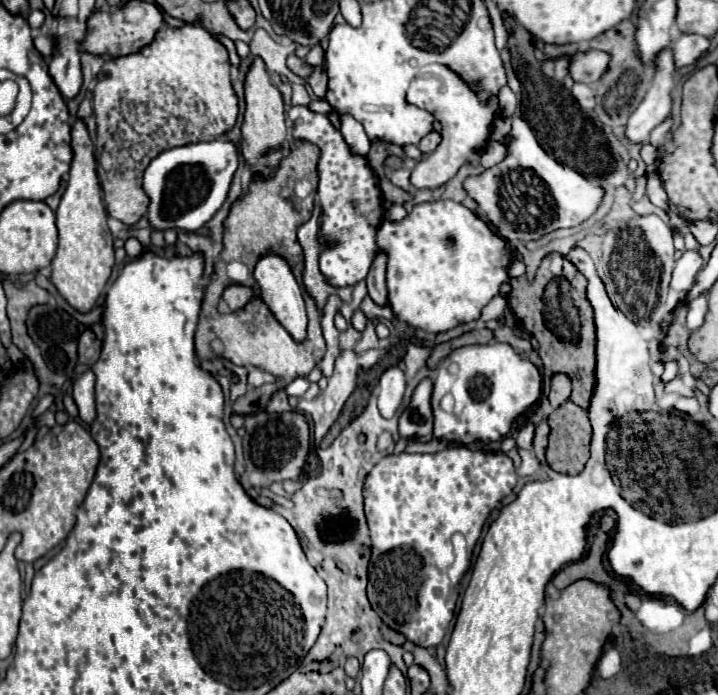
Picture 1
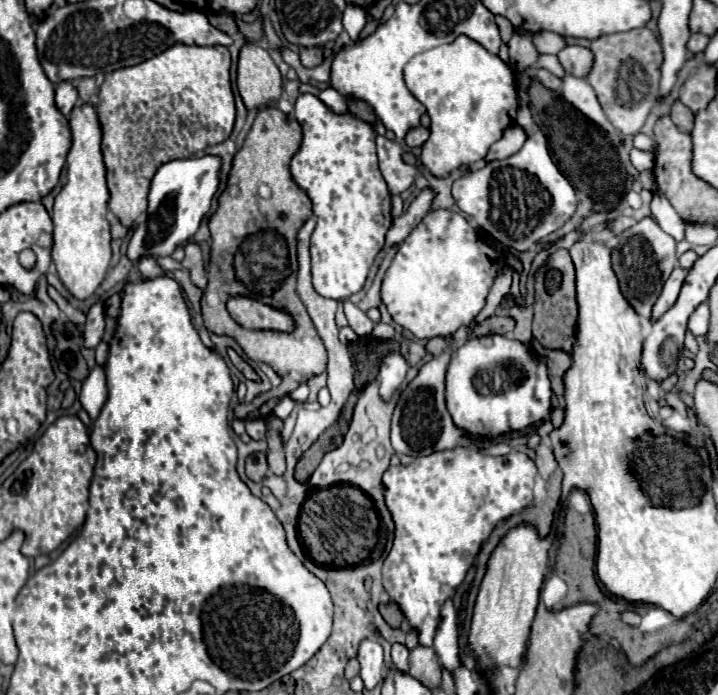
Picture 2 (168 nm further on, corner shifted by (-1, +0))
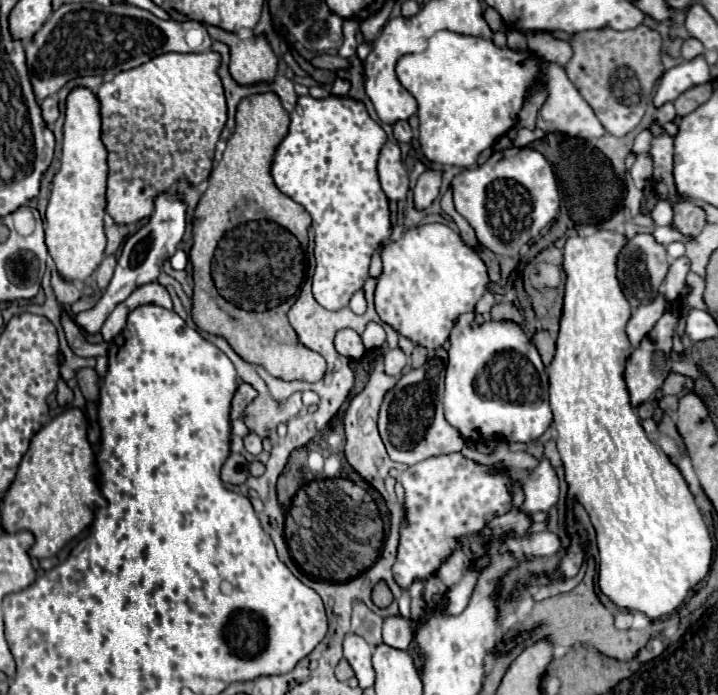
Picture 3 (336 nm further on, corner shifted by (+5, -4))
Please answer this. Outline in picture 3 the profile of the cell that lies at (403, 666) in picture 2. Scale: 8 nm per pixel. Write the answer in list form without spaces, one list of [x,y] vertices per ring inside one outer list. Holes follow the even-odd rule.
[[[388,617],[384,619],[384,627],[382,627],[382,639],[388,647],[394,649],[402,649],[406,651],[412,645],[412,629],[410,623],[406,619],[398,617]]]

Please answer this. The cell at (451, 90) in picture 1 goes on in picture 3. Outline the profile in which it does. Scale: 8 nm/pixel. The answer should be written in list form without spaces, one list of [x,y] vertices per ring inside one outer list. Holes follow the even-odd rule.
[[[438,31],[438,35],[430,39],[424,53],[404,55],[396,63],[396,75],[400,85],[418,101],[418,141],[424,155],[440,165],[472,167],[484,149],[492,147],[498,137],[506,135],[512,125],[516,125],[524,97],[540,75],[540,59],[530,55],[530,51],[514,51],[508,47],[500,49],[490,39],[474,39],[452,31]]]

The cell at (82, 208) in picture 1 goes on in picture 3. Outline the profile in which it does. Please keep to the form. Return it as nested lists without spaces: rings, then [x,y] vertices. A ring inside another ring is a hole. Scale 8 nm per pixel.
[[[74,89],[66,99],[66,121],[64,121],[64,143],[60,173],[52,179],[52,193],[46,209],[46,245],[48,253],[56,263],[56,269],[64,281],[86,281],[102,263],[106,249],[106,235],[102,227],[102,217],[106,209],[106,149],[100,141],[100,105],[90,89]]]

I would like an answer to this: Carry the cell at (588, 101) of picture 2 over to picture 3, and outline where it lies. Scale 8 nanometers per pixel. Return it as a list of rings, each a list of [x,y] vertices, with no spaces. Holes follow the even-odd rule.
[[[550,63],[546,67],[544,77],[546,77],[548,99],[546,99],[546,103],[542,105],[542,109],[538,113],[536,131],[530,131],[526,127],[516,125],[516,139],[514,139],[516,147],[526,147],[534,139],[544,137],[548,131],[560,131],[560,133],[568,133],[572,137],[582,137],[582,139],[596,139],[596,137],[602,137],[606,133],[606,129],[598,121],[598,117],[594,115],[592,107],[586,103],[586,99],[582,99],[580,91],[574,87],[574,83],[570,83],[570,79],[568,79],[568,75],[566,75],[566,71],[562,67],[558,67],[556,63]]]

